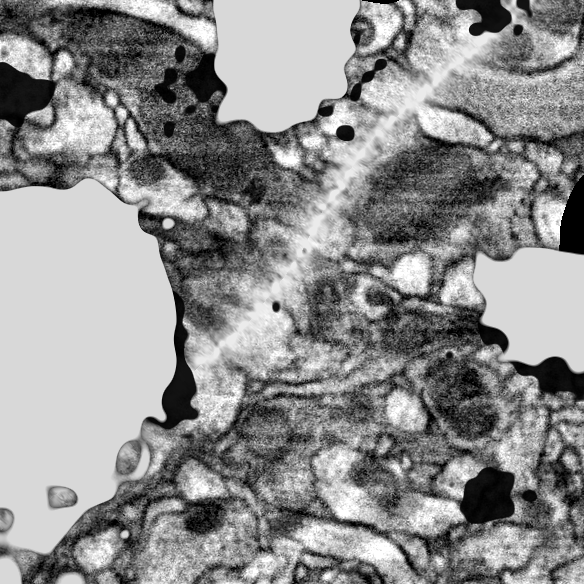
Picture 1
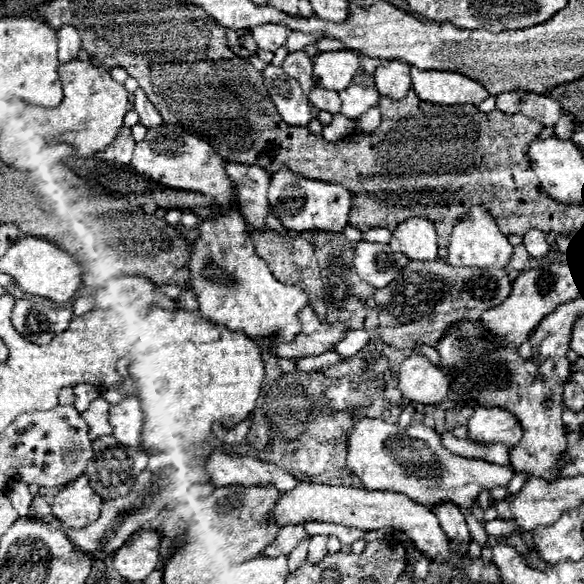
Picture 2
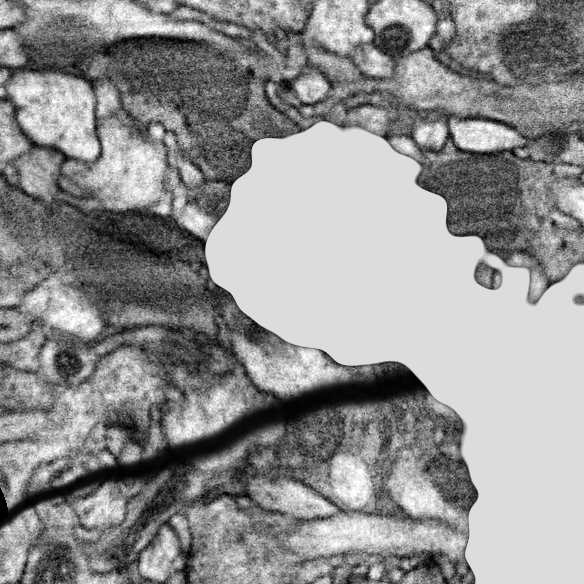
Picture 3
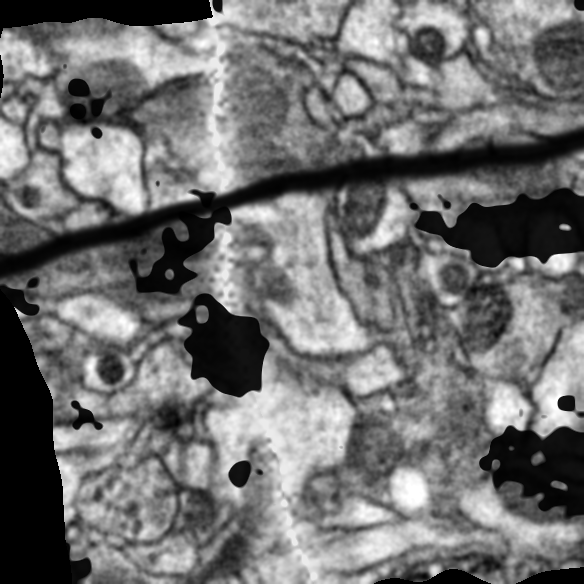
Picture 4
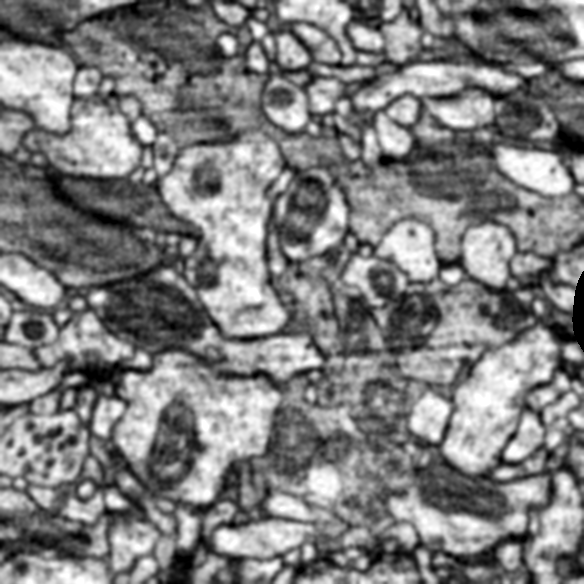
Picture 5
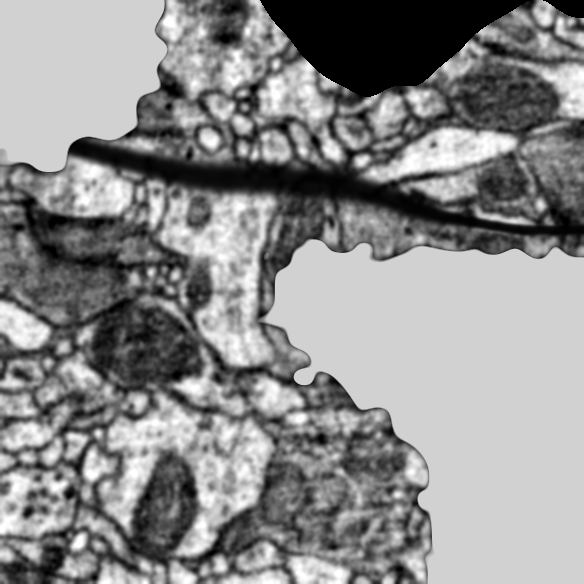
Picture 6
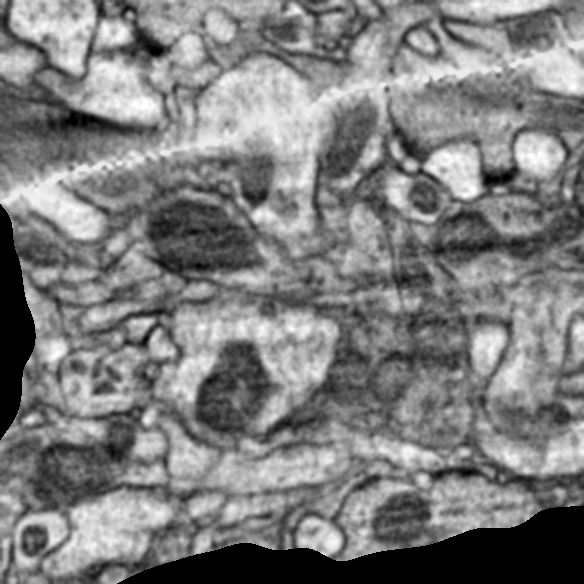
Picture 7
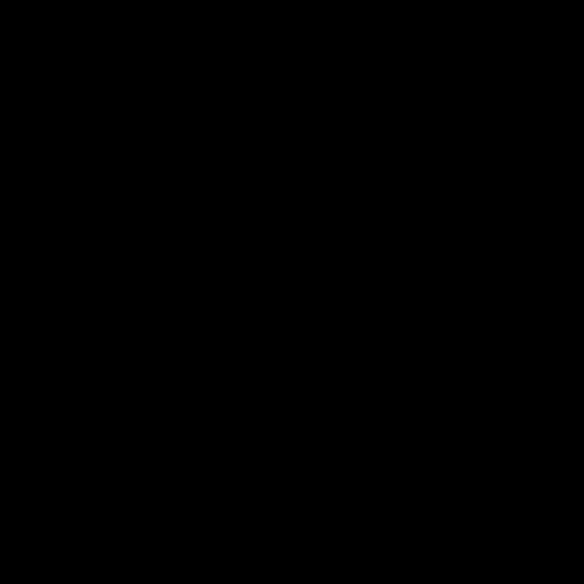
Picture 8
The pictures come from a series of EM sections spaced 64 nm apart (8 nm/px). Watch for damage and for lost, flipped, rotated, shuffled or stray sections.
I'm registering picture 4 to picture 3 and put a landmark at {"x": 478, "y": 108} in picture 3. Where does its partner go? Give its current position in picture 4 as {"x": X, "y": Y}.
{"x": 520, "y": 122}

